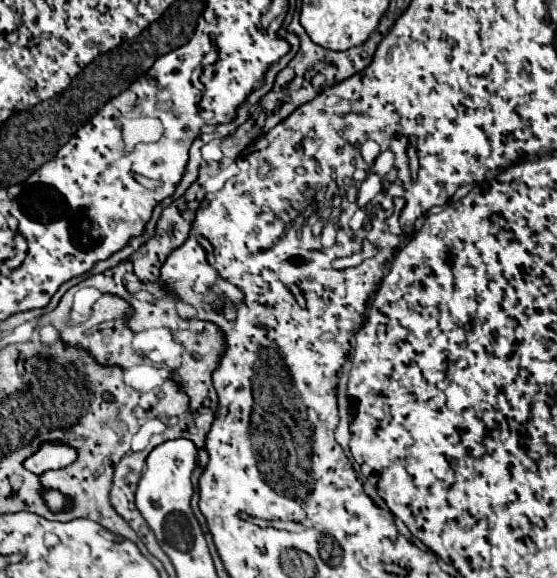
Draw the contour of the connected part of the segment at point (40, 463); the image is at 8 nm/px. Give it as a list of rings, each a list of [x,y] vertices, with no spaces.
[[[48,441],[48,443],[40,443],[38,449],[24,459],[24,467],[29,471],[40,475],[48,470],[60,469],[70,465],[76,459],[76,449],[60,443],[60,441]]]

